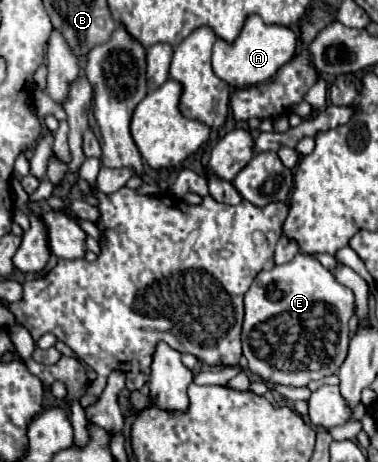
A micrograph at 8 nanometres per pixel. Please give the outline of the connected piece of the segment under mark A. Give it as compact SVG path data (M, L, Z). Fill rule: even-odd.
M250 16L234 44L216 40L212 54L214 74L232 88L248 88L270 82L274 74L296 54L296 34L286 26L268 26L260 16Z

